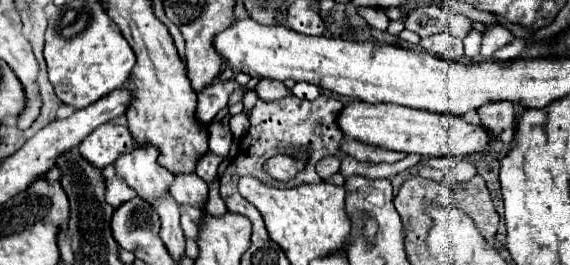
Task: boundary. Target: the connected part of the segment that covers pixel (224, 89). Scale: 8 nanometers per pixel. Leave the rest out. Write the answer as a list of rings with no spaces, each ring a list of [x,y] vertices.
[[[228,80],[210,84],[210,88],[206,86],[202,92],[198,92],[198,106],[196,106],[198,124],[208,126],[214,120],[214,116],[228,106],[228,98],[236,90],[236,86],[238,84],[234,80]]]

